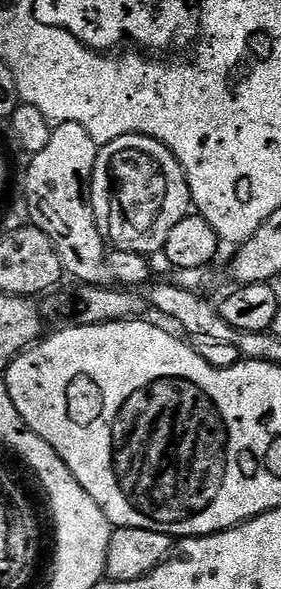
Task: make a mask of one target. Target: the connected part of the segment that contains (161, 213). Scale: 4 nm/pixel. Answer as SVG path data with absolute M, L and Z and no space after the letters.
M129 134L112 140L98 151L94 175L90 178L90 203L99 230L103 231L109 245L116 250L153 256L161 255L166 248L168 232L180 224L192 210L188 180L172 152L143 134Z

